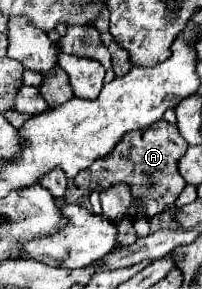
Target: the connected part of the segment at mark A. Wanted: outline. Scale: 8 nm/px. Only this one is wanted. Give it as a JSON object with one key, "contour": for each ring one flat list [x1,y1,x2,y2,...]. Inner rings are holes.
{"contour":[[166,120,154,122,146,130,128,132,114,148,114,152,102,156,102,160,94,160,86,172,80,172,74,182,86,190,104,190,112,184,124,182,132,188,134,198,142,198,146,206,146,216,154,216,174,208,176,198,184,190,186,182,178,172,178,160,186,154,186,140,182,140,176,126,168,124]]}

